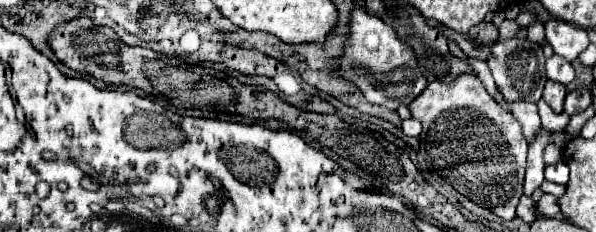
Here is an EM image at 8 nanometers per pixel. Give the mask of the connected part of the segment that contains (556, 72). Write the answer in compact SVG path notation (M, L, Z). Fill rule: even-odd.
M552 56L546 60L546 76L552 82L560 82L564 86L568 86L574 80L574 68L568 60L562 60L560 56Z

